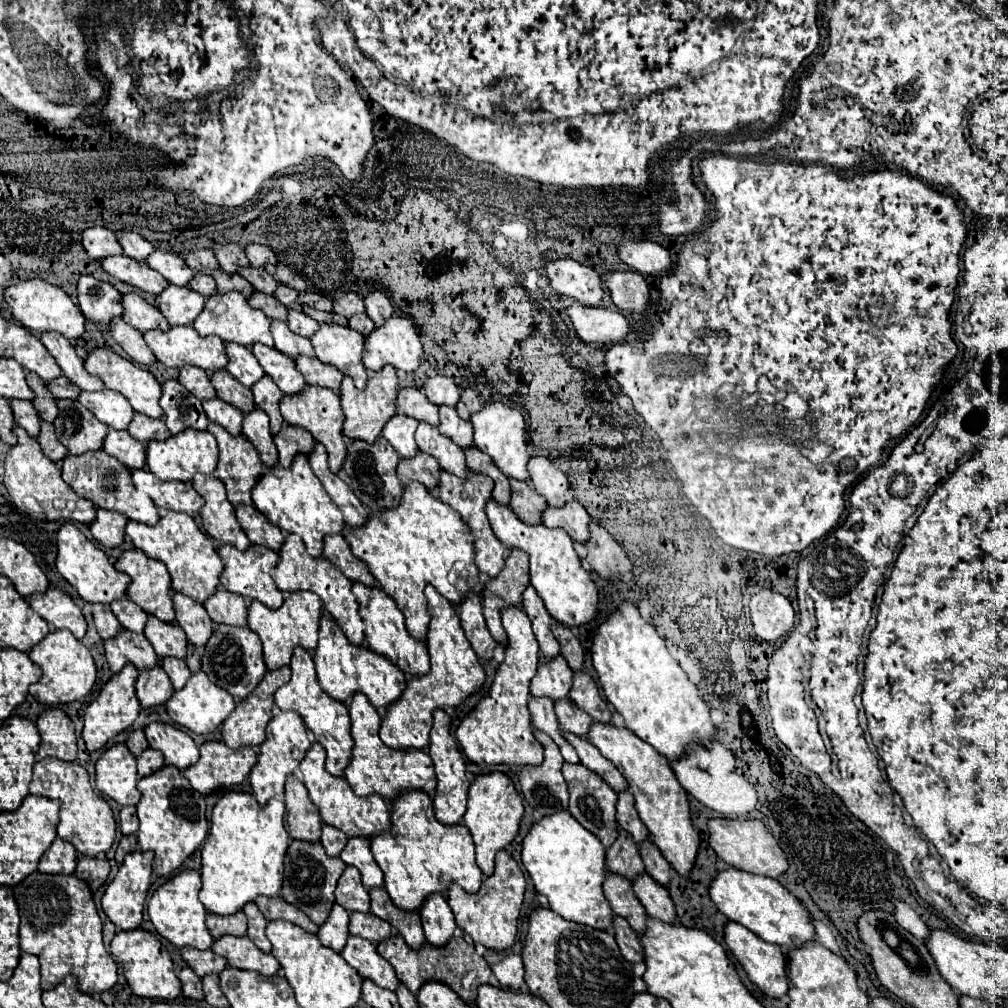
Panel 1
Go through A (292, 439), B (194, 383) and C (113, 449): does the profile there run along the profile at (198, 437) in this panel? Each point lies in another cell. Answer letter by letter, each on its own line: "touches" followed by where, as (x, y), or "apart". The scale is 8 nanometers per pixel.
A: apart
B: apart
C: touches (145, 455)

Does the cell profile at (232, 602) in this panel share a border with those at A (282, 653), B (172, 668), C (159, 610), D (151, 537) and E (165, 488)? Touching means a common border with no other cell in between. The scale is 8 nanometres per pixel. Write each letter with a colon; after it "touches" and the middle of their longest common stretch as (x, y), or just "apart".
A: touches (247, 613)
B: apart
C: apart
D: touches (210, 595)
E: apart

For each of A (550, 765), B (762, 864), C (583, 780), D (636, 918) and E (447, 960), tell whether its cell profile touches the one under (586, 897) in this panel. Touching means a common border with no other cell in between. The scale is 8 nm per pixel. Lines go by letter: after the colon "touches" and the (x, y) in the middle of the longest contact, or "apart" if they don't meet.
A: touches (551, 814)
B: apart
C: touches (586, 828)
D: touches (604, 894)
E: apart

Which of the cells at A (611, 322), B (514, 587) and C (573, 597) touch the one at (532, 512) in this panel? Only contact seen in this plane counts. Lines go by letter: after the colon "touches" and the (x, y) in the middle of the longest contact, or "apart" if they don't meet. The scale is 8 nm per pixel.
A: apart
B: apart
C: touches (520, 516)

